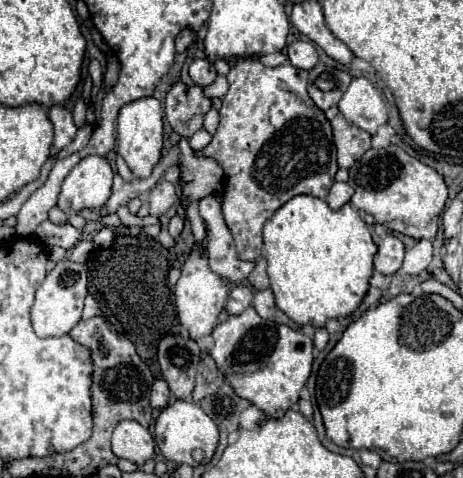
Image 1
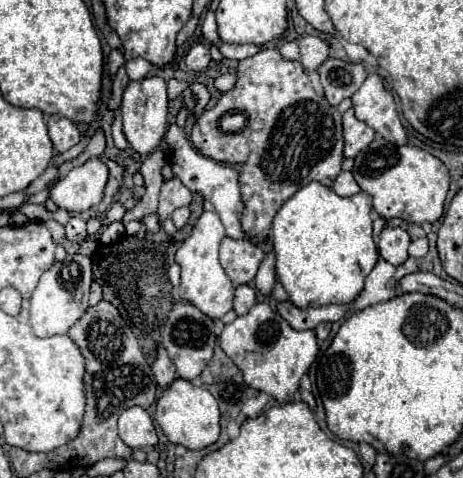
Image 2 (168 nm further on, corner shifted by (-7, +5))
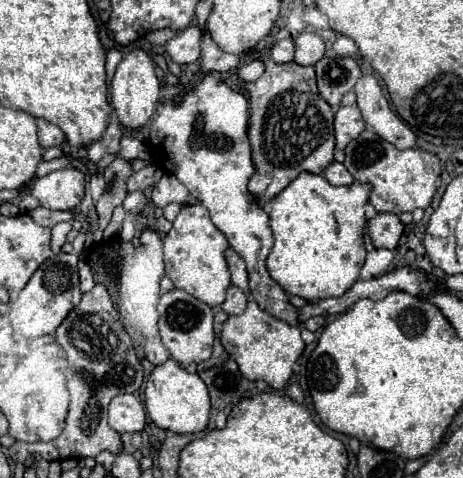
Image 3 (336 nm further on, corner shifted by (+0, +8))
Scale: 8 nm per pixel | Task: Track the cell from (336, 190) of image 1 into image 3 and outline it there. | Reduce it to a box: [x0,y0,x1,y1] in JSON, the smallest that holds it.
[322,162,354,186]

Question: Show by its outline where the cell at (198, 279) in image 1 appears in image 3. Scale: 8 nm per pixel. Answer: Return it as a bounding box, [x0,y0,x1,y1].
[164,204,230,306]

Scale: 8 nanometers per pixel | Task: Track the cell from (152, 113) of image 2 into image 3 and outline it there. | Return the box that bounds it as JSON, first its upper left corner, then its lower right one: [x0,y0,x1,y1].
[110,48,160,128]

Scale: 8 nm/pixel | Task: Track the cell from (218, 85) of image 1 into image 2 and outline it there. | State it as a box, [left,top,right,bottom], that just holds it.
[167,79,192,100]

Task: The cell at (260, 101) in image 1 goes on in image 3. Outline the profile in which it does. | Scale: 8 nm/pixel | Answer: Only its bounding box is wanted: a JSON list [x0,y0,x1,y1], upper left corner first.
[244,58,334,206]

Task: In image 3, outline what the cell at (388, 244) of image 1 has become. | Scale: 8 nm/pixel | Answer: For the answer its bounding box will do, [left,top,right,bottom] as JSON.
[368,212,404,248]

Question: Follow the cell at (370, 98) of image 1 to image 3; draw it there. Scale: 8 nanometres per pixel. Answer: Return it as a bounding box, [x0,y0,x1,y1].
[354,74,416,150]

